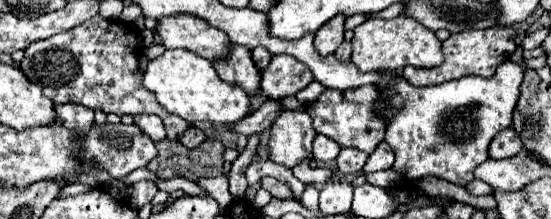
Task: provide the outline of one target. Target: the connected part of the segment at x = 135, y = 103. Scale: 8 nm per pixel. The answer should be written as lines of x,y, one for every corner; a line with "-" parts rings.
94,16
72,30
30,44
26,48
26,58
20,62
20,70
42,88
44,96
56,104
74,102
118,116
136,116
142,112
158,114
166,124
170,140
178,140
190,128
190,124
180,116
160,108
152,94
142,86
142,74
138,72
136,62
136,32
132,28
120,26
118,20

